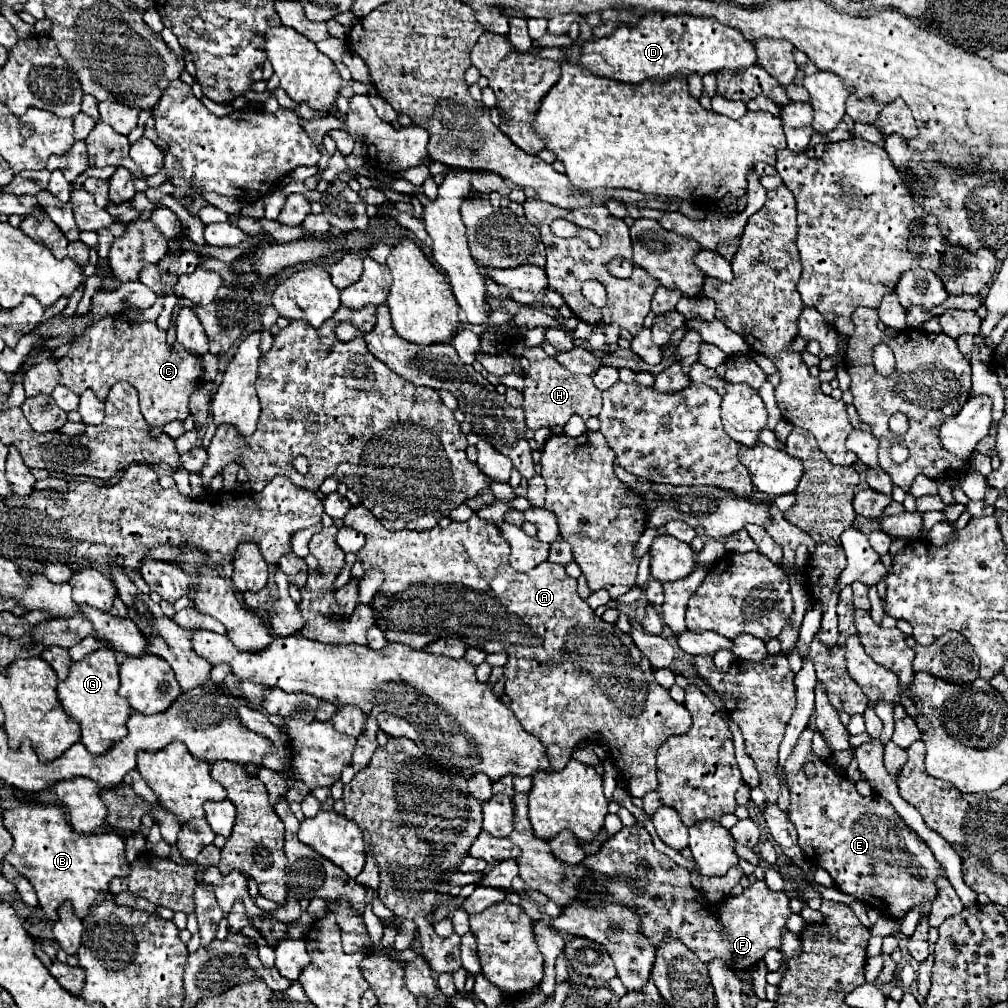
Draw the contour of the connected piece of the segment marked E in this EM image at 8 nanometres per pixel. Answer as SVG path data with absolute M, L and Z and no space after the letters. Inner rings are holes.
M806 726L798 738L794 754L784 766L790 788L788 818L798 830L802 852L814 866L824 868L844 894L880 908L880 914L900 918L912 906L922 904L922 916L928 916L930 902L936 898L934 880L940 868L932 850L902 822L888 800L876 794L858 794L856 784L848 776L820 760L812 752L812 736L814 728ZM808 760L818 766L816 778L806 778L802 772L802 764Z

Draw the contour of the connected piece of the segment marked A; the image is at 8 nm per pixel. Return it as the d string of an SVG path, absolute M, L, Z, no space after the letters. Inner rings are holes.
M358 504L358 506L352 506L350 512L344 516L344 526L350 526L350 528L354 528L354 530L358 530L358 532L362 532L366 536L366 544L358 552L358 558L364 562L364 570L382 568L386 572L386 580L380 586L380 590L376 592L372 606L376 610L376 626L384 630L388 642L400 642L400 644L408 644L410 648L422 650L430 642L434 642L434 638L438 638L438 636L452 636L452 638L460 638L468 646L480 648L484 652L500 652L500 646L506 648L508 662L504 666L504 678L506 678L504 692L510 698L510 708L516 714L516 718L520 720L520 724L542 742L542 746L544 746L544 750L548 754L552 770L562 770L568 764L568 760L572 756L572 748L576 744L582 744L582 742L598 744L598 742L602 742L609 747L618 769L624 774L626 786L628 786L632 796L642 798L646 792L656 790L656 786L658 786L658 782L656 782L656 750L660 748L660 744L668 736L684 734L690 728L690 712L684 708L684 704L678 704L676 700L672 700L668 690L664 690L656 682L654 670L652 670L648 658L638 650L638 646L634 644L632 636L622 632L616 624L610 624L610 622L604 622L602 618L598 618L594 614L594 610L578 596L576 580L566 574L564 566L546 560L544 564L538 564L530 572L516 572L508 564L510 544L504 540L504 536L500 536L500 528L496 524L480 520L476 514L468 522L452 522L448 528L436 526L436 528L430 528L430 530L424 530L424 532L416 532L416 530L396 530L396 532L392 532L392 530L386 530L384 524L380 524L380 520L376 520L376 516L372 516L368 512L368 508Z

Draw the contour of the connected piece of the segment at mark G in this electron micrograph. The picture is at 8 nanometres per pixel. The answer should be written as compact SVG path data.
M102 646L88 654L80 662L72 662L70 674L64 682L58 682L58 700L66 714L76 718L82 728L80 742L92 752L102 754L110 748L112 740L122 740L126 736L126 718L132 708L128 700L118 696L118 658L112 648Z

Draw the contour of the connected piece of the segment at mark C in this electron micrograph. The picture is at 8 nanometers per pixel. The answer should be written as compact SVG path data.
M122 314L112 318L102 318L98 322L94 322L92 326L88 326L72 344L70 352L66 356L60 358L58 364L60 372L62 372L62 384L66 388L70 388L76 394L82 394L86 388L92 388L96 392L96 396L100 396L102 400L108 396L110 388L118 382L118 380L126 380L130 382L140 396L140 412L146 418L146 422L150 426L164 426L172 420L186 420L190 410L188 410L188 398L190 394L198 388L200 382L200 374L202 374L202 360L200 356L190 354L188 350L184 350L180 344L174 344L174 348L168 348L166 344L166 332L158 330L158 326L154 322L144 322L144 324L128 324Z

